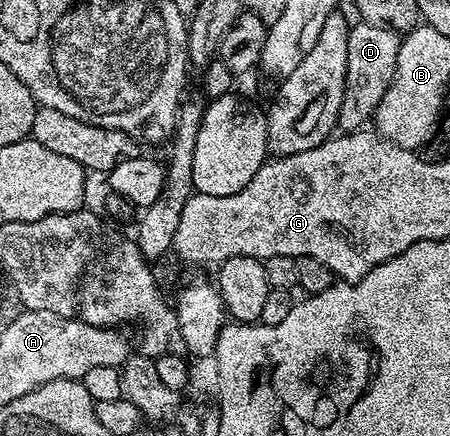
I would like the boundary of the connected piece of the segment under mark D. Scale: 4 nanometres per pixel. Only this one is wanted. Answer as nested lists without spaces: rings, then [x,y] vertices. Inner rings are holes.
[[[357,21],[350,26],[347,37],[345,96],[337,118],[338,128],[344,129],[346,132],[355,131],[372,120],[379,101],[383,101],[383,93],[387,93],[387,89],[395,77],[401,41],[402,36],[388,25],[381,26]]]

